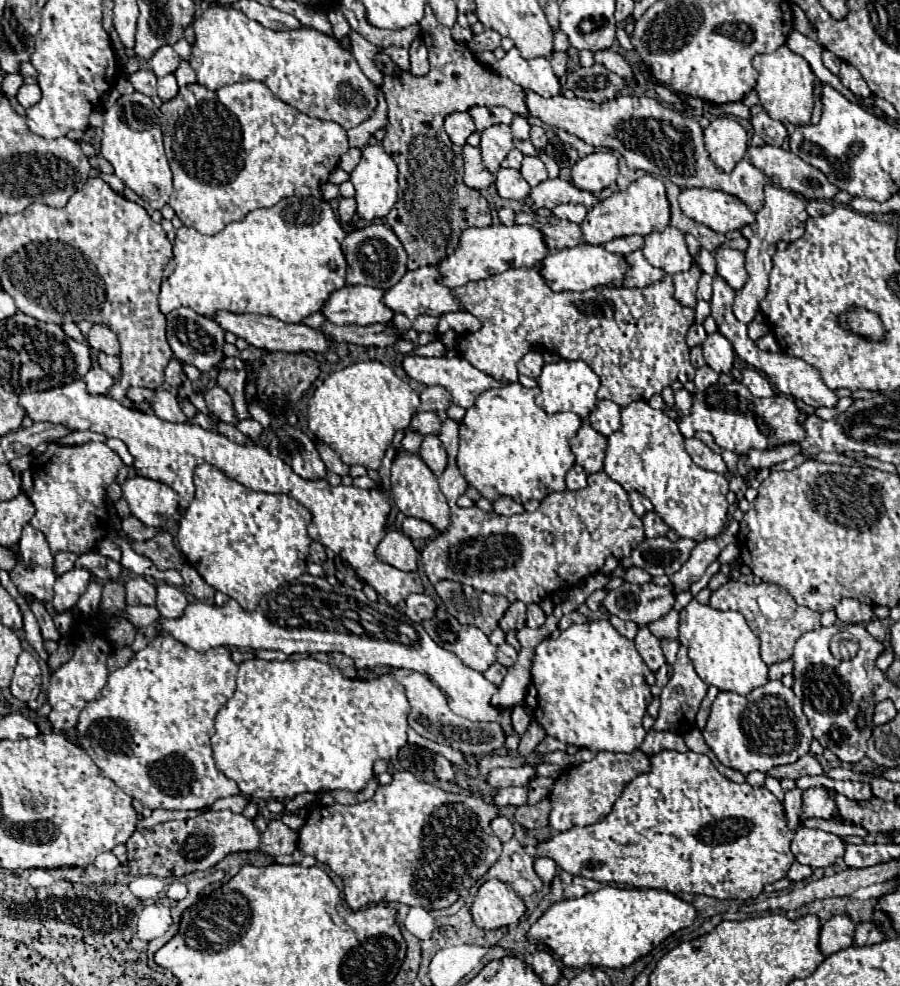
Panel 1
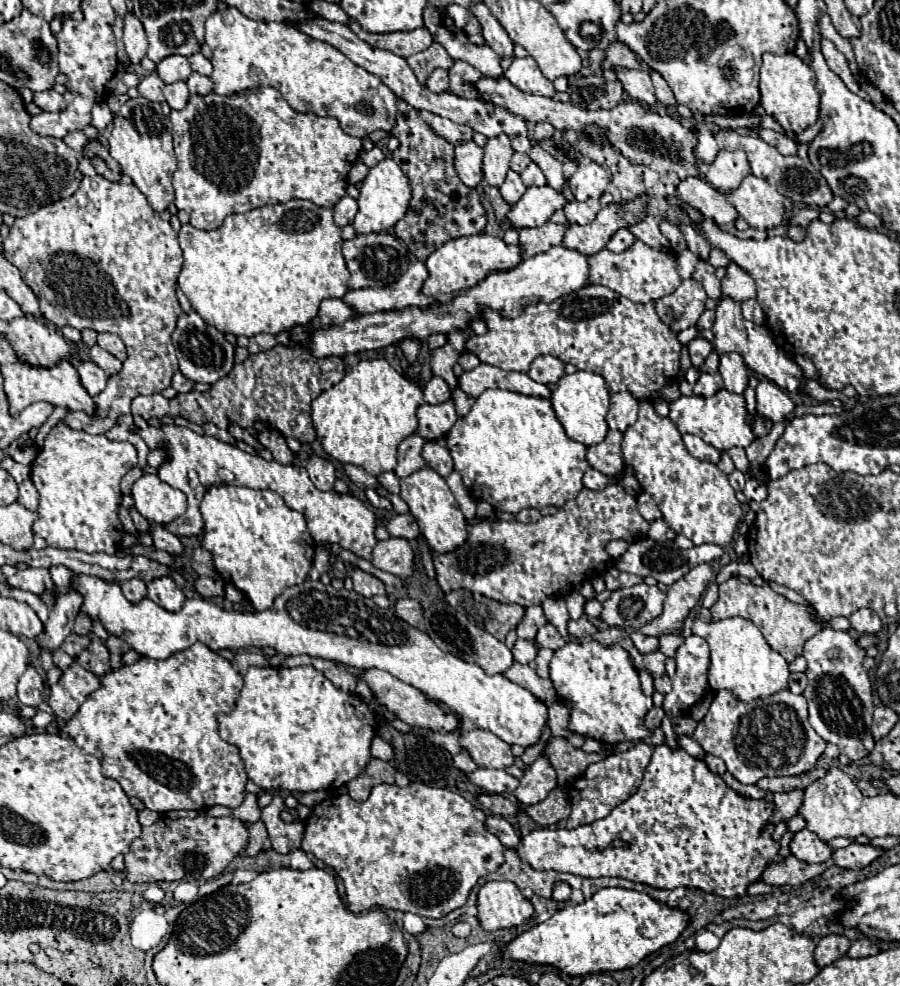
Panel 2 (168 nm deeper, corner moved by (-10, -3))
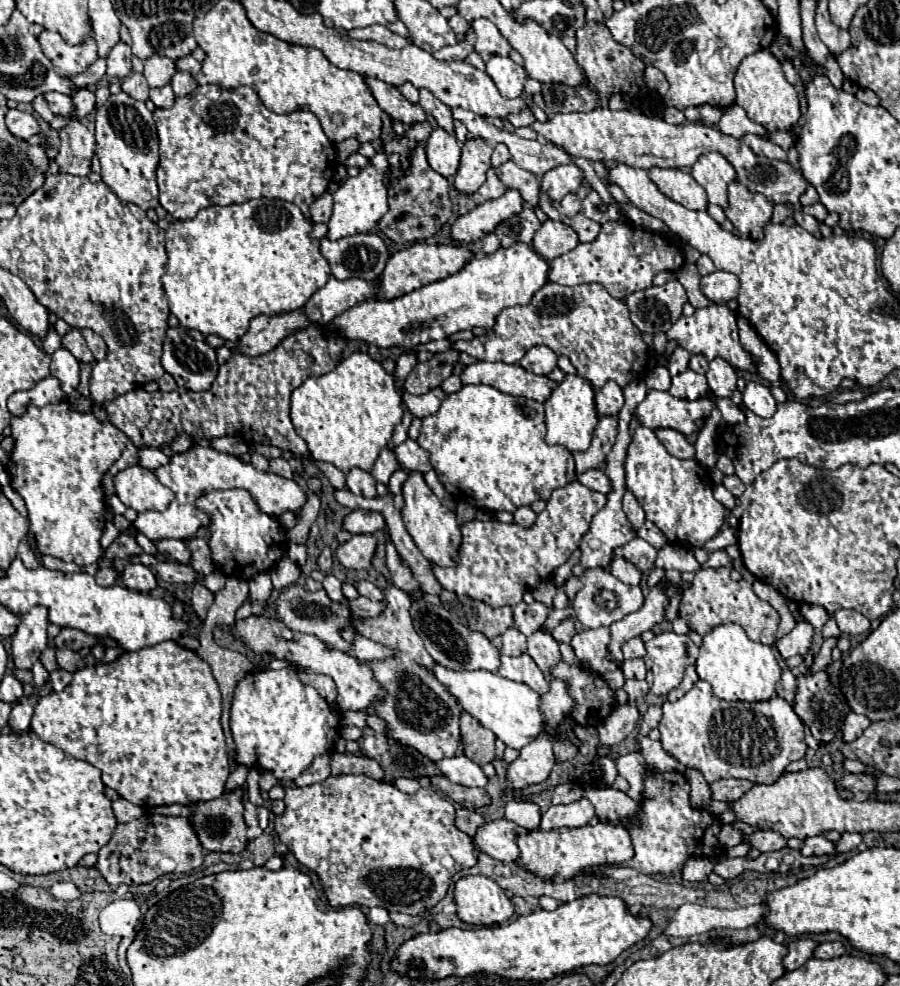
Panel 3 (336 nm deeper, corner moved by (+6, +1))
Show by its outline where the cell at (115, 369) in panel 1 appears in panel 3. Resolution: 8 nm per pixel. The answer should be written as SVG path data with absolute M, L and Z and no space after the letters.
M72 328L72 332L68 332L66 336L62 336L62 346L66 350L70 350L84 364L94 364L96 362L94 356L92 356L92 352L90 352L90 348L86 346L84 336L80 334L78 328Z

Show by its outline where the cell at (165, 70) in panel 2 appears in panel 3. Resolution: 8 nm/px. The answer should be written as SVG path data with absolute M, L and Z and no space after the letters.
M150 56L148 60L144 60L144 76L150 88L168 84L174 72L176 72L176 64L168 56Z

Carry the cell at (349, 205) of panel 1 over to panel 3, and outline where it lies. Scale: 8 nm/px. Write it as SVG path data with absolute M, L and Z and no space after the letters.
M326 192L320 198L316 198L314 204L310 206L312 222L328 222L330 216L332 216L332 206L334 206L334 200L332 200L332 194L330 192Z

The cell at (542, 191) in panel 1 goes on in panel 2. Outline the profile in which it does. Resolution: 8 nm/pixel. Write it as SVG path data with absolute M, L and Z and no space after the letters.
M550 186L542 188L528 188L524 196L510 208L504 218L504 224L510 228L528 228L528 226L542 226L548 218L566 206L566 200L560 192Z

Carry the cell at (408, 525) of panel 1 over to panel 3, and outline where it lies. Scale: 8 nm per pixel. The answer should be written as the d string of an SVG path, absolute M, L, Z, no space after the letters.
M354 510L346 516L344 528L352 534L374 534L386 526L386 520L380 512L370 510Z

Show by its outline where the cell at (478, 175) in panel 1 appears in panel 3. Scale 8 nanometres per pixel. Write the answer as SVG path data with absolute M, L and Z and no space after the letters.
M434 128L426 140L426 156L428 164L438 174L444 178L454 176L460 166L460 146L456 136L444 132L442 128Z

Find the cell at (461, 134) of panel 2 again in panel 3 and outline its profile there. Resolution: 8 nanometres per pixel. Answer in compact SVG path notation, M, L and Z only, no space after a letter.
M364 78L366 84L370 86L376 102L380 104L380 108L390 114L394 120L400 120L404 124L436 124L436 120L420 106L420 104L412 104L408 100L404 100L404 96L398 92L396 86L390 86L378 78Z

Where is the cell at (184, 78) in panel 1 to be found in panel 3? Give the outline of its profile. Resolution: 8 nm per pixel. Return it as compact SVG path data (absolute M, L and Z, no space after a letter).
M180 70L174 74L174 78L172 78L170 84L172 84L176 96L188 96L188 94L192 94L192 92L196 90L196 86L198 86L192 74L180 72Z

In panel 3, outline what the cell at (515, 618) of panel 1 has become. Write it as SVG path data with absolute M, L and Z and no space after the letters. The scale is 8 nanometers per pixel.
M520 602L520 604L514 606L512 628L520 630L524 636L530 636L532 632L542 628L542 624L546 622L546 616L548 616L548 608L544 604L540 604L540 602L536 602L536 604Z

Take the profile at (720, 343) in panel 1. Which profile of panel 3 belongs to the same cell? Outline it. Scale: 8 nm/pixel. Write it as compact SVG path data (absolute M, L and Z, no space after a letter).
M714 358L710 362L706 378L710 390L720 398L730 398L730 394L736 390L736 370L724 358Z

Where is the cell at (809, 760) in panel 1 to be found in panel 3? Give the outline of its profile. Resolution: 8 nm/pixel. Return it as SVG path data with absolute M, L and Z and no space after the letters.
M728 778L728 780L718 780L714 784L710 784L712 788L712 798L714 800L738 800L742 798L742 794L746 794L752 788L750 780L736 780L736 778Z

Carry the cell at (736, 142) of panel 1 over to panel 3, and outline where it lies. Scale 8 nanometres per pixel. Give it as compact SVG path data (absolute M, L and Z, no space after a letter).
M720 152L702 154L692 166L692 178L706 190L708 202L726 208L726 188L736 178L732 164Z

